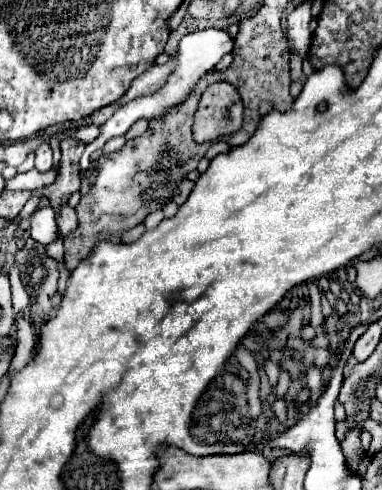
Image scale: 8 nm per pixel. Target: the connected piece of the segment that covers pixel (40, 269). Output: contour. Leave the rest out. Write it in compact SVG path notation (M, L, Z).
M28 238L26 246L16 252L16 262L20 266L26 292L36 296L36 304L30 306L30 312L34 328L40 330L40 326L54 314L58 266L52 258L46 256L46 248L32 238Z

